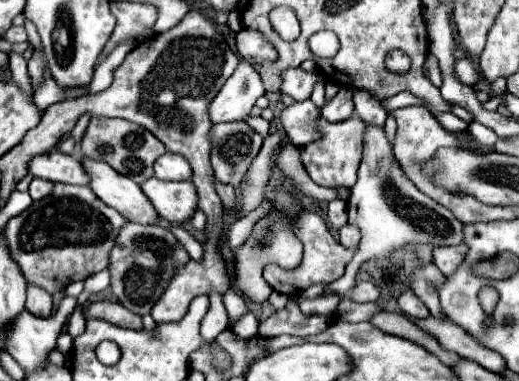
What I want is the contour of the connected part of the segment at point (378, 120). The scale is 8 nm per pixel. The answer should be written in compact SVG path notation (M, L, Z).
M356 89L353 96L355 111L367 124L383 126L387 118L387 111L369 92Z

